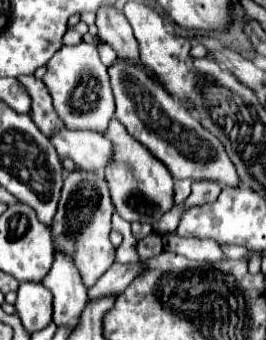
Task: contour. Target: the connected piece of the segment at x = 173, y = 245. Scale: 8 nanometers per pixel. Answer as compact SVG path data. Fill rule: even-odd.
M167 234L165 248L169 252L181 254L185 258L199 260L199 262L209 262L209 264L215 264L217 260L225 258L219 244L215 244L209 238L179 238L179 236Z

